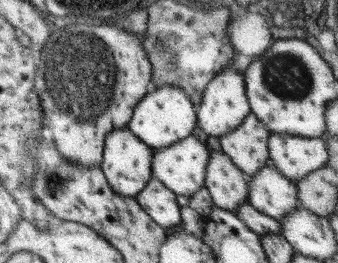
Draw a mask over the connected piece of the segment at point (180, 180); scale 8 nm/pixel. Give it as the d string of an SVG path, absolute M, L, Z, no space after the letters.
M197 133L152 151L151 173L175 195L190 196L204 185L209 148Z

